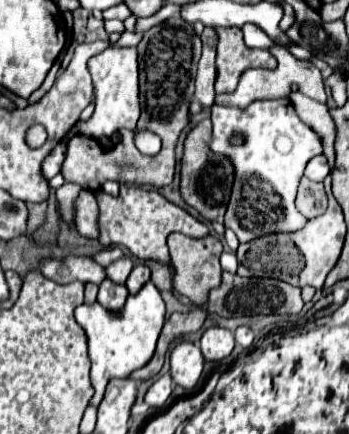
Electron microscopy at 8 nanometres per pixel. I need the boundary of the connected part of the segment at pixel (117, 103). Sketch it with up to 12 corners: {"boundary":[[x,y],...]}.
{"boundary":[[135,47],[89,59],[95,113],[73,133],[135,129],[141,115]]}

